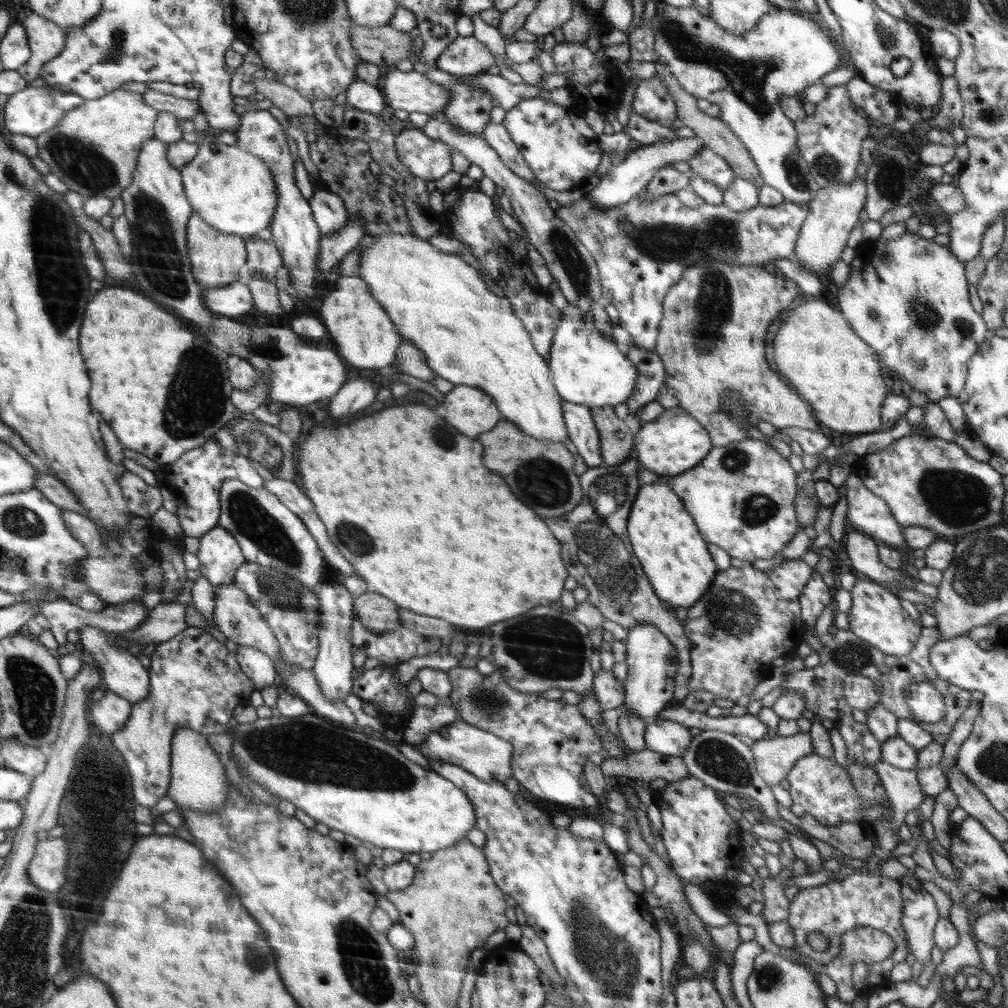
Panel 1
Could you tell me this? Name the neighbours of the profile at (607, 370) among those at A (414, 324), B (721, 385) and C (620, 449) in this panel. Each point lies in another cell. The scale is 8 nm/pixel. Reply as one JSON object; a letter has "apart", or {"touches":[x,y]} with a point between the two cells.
{"A":{"touches":[552,380]},"B":"apart","C":{"touches":[603,406]}}

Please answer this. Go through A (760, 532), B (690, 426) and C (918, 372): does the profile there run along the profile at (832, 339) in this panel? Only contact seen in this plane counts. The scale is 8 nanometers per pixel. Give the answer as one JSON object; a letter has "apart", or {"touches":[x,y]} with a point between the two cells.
{"A":"apart","B":"apart","C":{"touches":[858,336]}}

